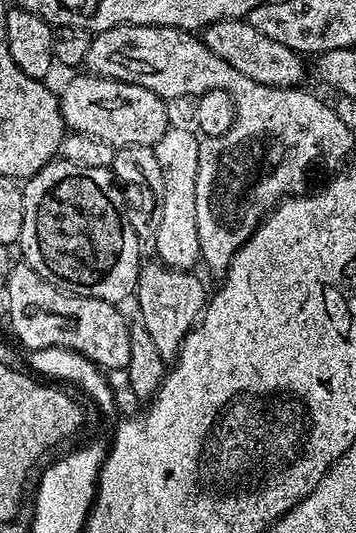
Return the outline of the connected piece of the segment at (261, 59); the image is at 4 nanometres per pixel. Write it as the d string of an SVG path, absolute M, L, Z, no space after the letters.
M249 19L221 20L209 24L201 33L200 39L208 46L208 50L212 50L212 54L224 58L228 66L252 78L252 82L277 88L297 88L303 83L306 72L308 76L307 65L306 68L302 65L303 57L299 53L272 38L267 38L265 34L260 34L260 30L256 30L256 26L252 26Z

